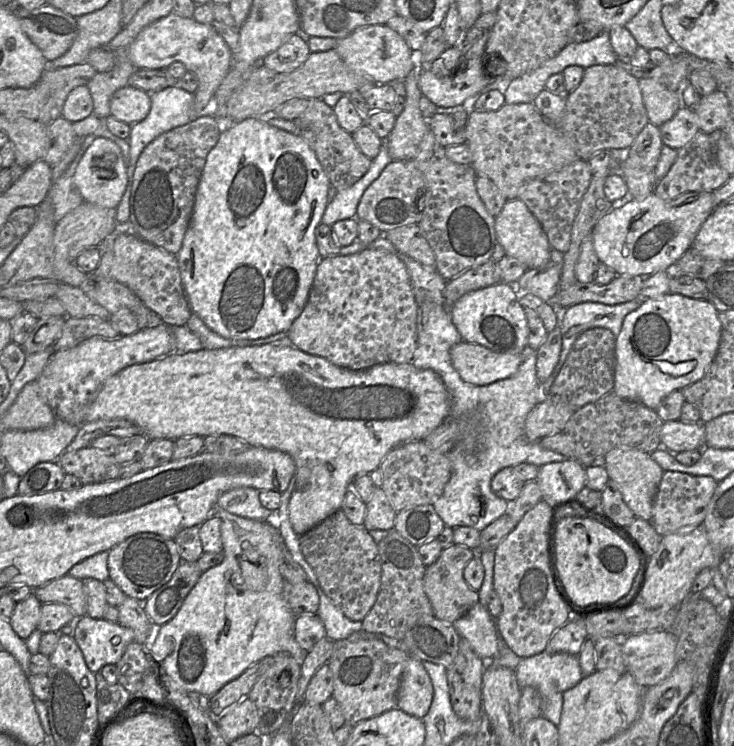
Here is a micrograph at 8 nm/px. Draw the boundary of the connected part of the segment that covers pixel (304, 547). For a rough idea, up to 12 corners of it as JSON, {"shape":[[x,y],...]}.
{"shape":[[340,509],[300,548],[333,604],[362,621],[381,587],[369,531]]}

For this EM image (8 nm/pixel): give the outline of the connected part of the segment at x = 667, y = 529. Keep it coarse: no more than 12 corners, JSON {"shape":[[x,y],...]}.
{"shape":[[664,471],[652,507],[660,536],[702,524],[718,482]]}

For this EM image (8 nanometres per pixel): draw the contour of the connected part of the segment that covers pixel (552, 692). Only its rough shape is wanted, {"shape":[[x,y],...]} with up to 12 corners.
{"shape":[[578,656],[522,658],[521,688],[541,695],[544,718],[560,724],[564,693],[583,678]]}

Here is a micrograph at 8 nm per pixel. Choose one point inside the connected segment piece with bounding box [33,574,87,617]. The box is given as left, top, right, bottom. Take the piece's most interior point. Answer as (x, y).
(69, 590)

